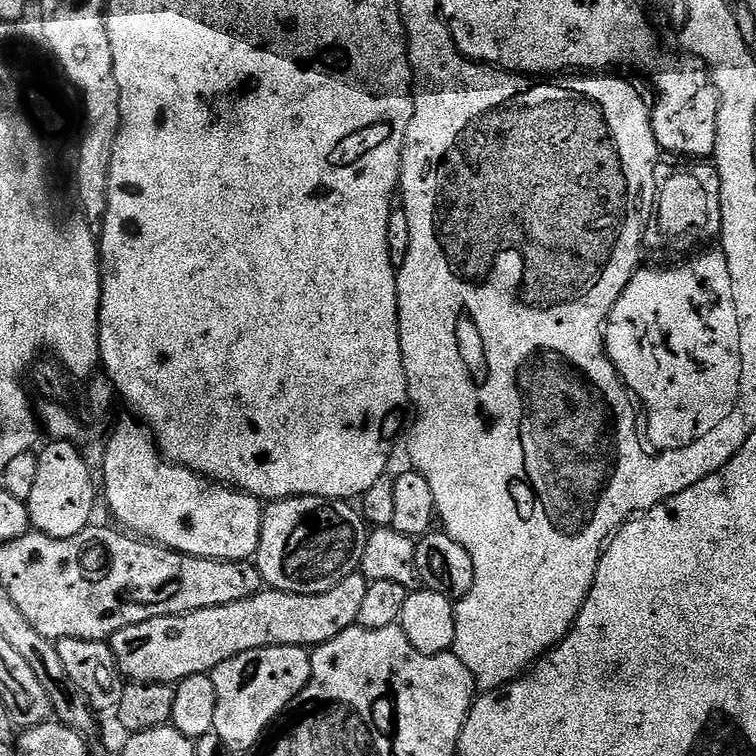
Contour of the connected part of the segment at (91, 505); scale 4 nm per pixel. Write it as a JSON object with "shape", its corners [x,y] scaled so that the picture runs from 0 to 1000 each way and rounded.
{"shape":[[[69,582],[65,593],[58,599],[52,599],[50,638],[45,638],[45,649],[34,664],[37,679],[42,687],[42,698],[73,714],[91,714],[98,712],[108,701],[114,701],[123,692],[122,676],[127,672],[127,656],[130,661],[130,640],[122,636],[122,624],[111,610],[111,603],[104,598],[106,593],[99,586]]]}

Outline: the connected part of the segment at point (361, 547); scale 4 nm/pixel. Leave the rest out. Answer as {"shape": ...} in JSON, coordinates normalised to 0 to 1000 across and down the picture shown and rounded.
{"shape":[[[384,656],[378,661],[366,661],[356,665],[348,673],[349,689],[344,697],[344,720],[339,724],[336,745],[344,753],[344,766],[356,779],[366,783],[382,783],[384,786],[426,786],[431,780],[437,780],[442,775],[447,775],[447,770],[452,770],[459,762],[472,761],[476,745],[479,743],[479,733],[484,728],[484,717],[489,702],[488,694],[484,692],[480,681],[475,676],[466,673],[464,665],[454,661],[433,661],[425,656]]]}

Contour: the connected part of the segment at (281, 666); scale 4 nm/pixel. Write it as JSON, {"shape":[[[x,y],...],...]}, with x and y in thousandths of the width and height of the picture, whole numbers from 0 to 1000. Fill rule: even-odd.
{"shape":[[[368,854],[315,865],[278,892],[286,914],[283,967],[308,997],[320,997],[339,985],[360,962],[361,952],[410,902],[413,870],[406,857]]]}

